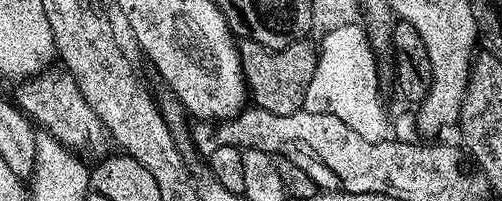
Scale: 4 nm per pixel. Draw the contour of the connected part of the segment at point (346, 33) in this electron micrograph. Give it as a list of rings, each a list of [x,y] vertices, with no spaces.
[[[358,22],[348,26],[337,26],[323,36],[326,37],[323,38],[322,45],[319,43],[316,48],[318,61],[312,74],[312,82],[308,82],[308,90],[302,103],[303,109],[311,111],[312,114],[335,115],[369,142],[378,143],[387,139],[391,135],[390,120],[386,117],[386,108],[382,105],[381,94],[378,93],[378,59],[372,50],[370,40],[366,37],[365,27]]]

